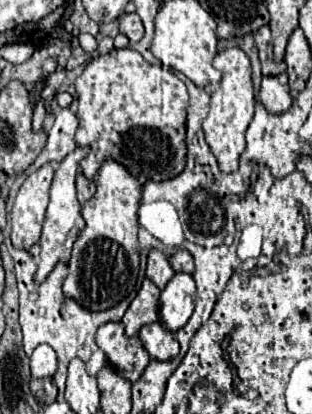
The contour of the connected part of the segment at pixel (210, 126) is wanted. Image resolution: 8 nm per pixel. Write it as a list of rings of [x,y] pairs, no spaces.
[[[225,48],[217,52],[213,66],[221,70],[223,80],[219,82],[219,90],[211,94],[209,114],[203,120],[203,132],[205,140],[211,146],[211,152],[215,154],[221,172],[235,172],[239,166],[239,156],[245,150],[245,130],[253,118],[255,110],[255,96],[253,96],[253,84],[251,84],[251,62],[249,56],[239,48]]]

